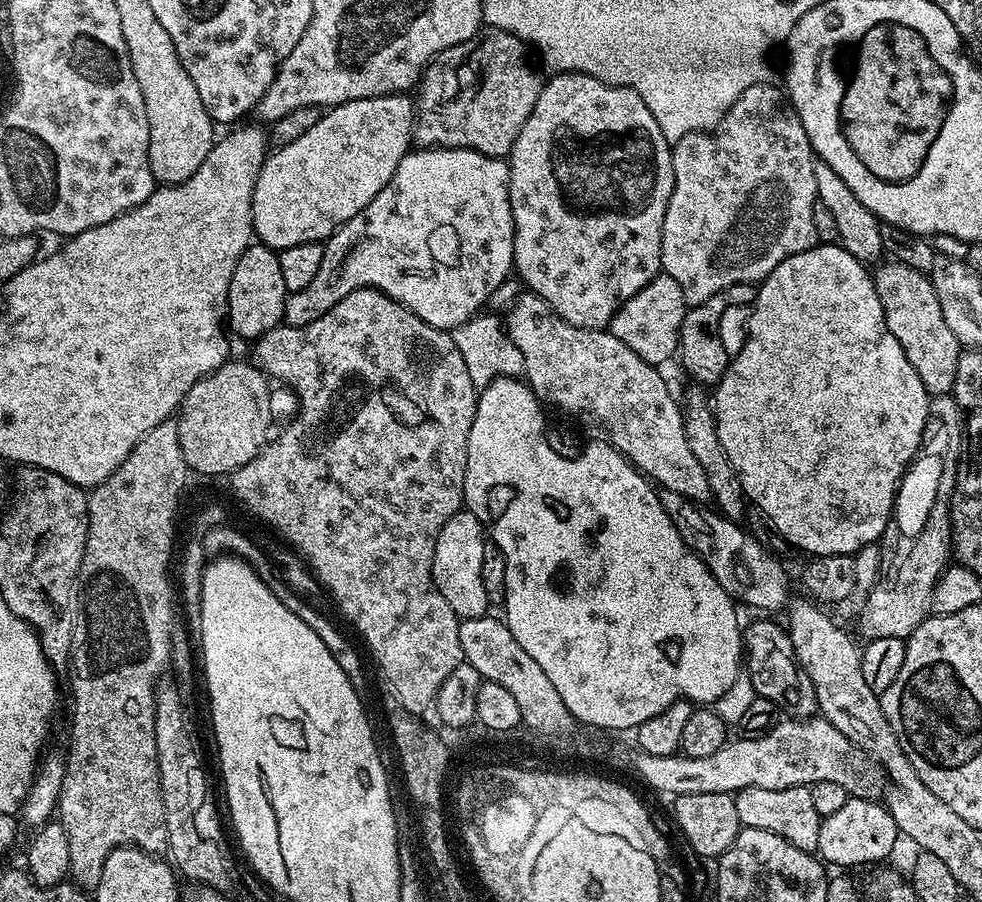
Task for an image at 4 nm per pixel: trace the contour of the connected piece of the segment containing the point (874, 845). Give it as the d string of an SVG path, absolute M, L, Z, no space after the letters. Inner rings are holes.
M849 798L846 806L842 806L842 810L823 817L820 822L820 833L818 834L818 856L821 861L827 862L829 865L837 864L837 869L848 870L844 868L852 868L855 864L872 864L868 866L876 866L884 860L896 848L896 836L898 837L898 829L894 818L888 813L883 803L874 800L861 800L859 798Z

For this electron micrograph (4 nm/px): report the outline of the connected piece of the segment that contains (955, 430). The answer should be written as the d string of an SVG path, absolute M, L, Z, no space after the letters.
M951 395L931 397L926 410L923 447L927 455L937 456L942 462L942 478L938 478L938 498L934 498L934 510L930 510L930 518L922 528L922 534L911 541L912 549L905 554L904 561L892 580L892 588L879 582L863 597L864 613L860 616L860 632L865 641L874 638L904 640L929 615L928 603L932 591L940 580L940 575L949 567L952 556L952 491L956 489L956 467L960 461L963 434L964 422L958 415Z

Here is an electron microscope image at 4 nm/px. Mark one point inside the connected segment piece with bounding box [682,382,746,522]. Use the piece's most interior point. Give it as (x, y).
(699, 420)

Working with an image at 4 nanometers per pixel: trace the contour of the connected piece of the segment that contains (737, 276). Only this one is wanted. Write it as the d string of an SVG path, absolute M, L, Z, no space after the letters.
M761 82L750 86L745 90L740 97L734 102L734 106L730 106L730 110L720 120L715 128L707 132L691 132L682 137L681 140L675 141L671 145L672 149L672 169L674 170L674 190L670 194L670 202L666 206L666 218L662 218L662 246L660 247L660 267L663 275L674 278L674 282L678 282L678 286L682 286L682 294L684 295L685 305L701 304L706 302L706 298L714 298L714 294L718 294L722 290L726 290L735 284L756 284L759 281L765 280L774 270L774 266L778 266L778 262L786 262L786 258L790 258L794 254L802 254L802 250L810 250L816 247L818 241L816 239L816 231L814 230L814 206L818 203L816 199L816 187L814 186L814 166L817 162L817 157L812 151L812 143L806 134L806 130L802 126L802 122L798 118L795 108L792 107L792 101L788 99L783 91L780 92L774 85L769 82Z

